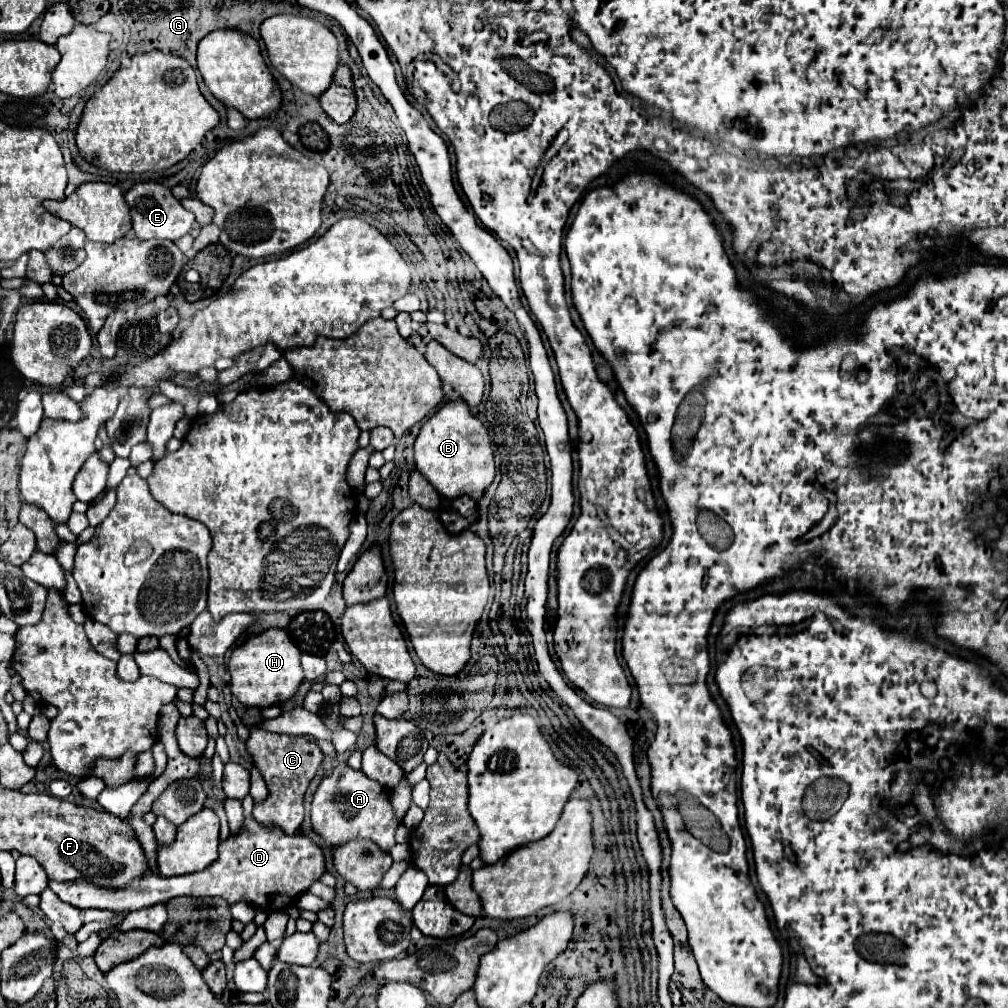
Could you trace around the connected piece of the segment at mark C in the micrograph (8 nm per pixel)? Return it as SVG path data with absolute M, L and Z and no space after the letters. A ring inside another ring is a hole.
M259 726L251 728L247 752L251 754L253 764L257 766L269 788L267 800L253 808L253 818L261 826L277 826L285 834L295 834L303 822L303 794L317 774L319 766L323 764L323 752L319 750L317 742L311 742L309 738L273 734Z

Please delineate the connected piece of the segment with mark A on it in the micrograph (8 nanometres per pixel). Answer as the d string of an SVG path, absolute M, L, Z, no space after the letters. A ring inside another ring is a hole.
M339 764L327 778L323 778L313 794L311 828L331 850L353 838L369 838L389 854L395 846L397 826L399 820L391 806L391 792L367 778L361 770L351 770L347 764Z

